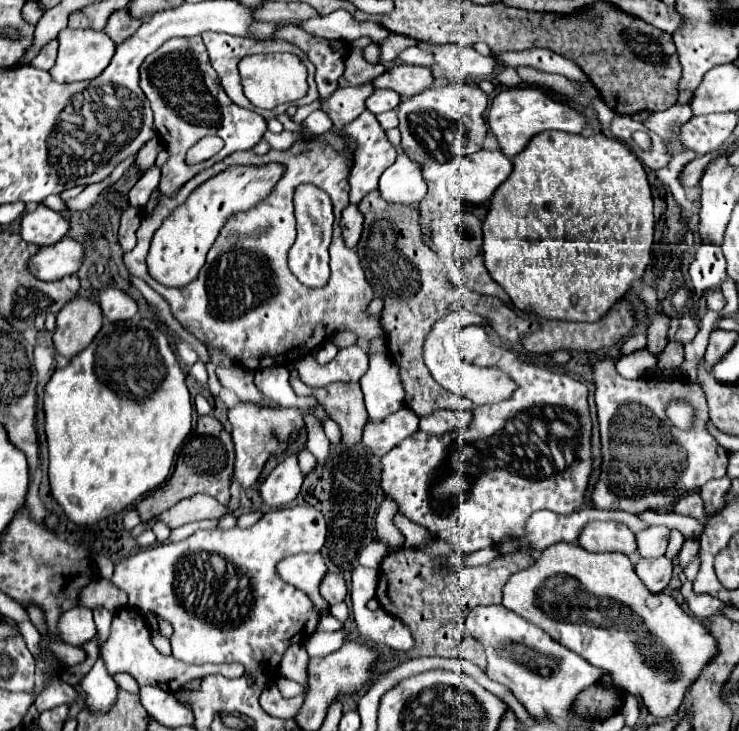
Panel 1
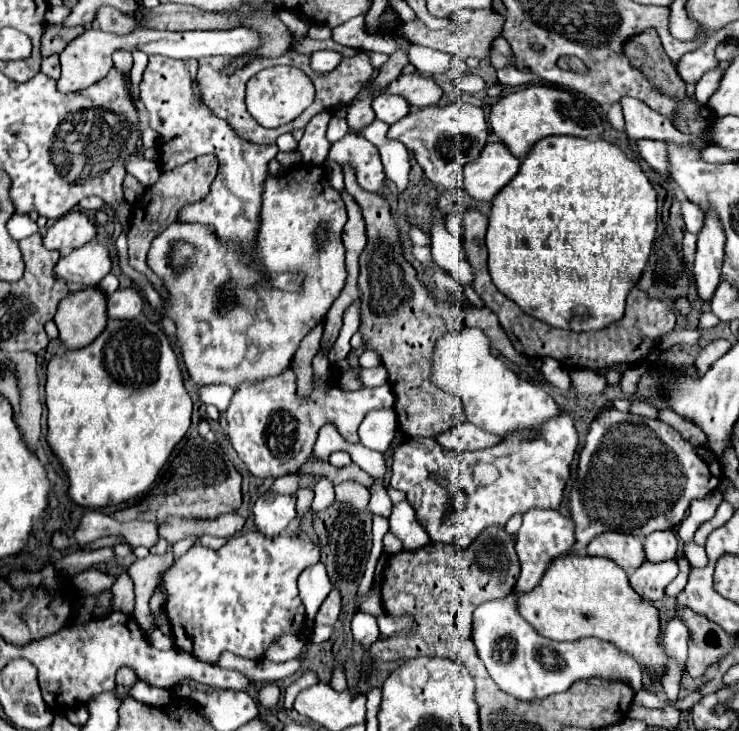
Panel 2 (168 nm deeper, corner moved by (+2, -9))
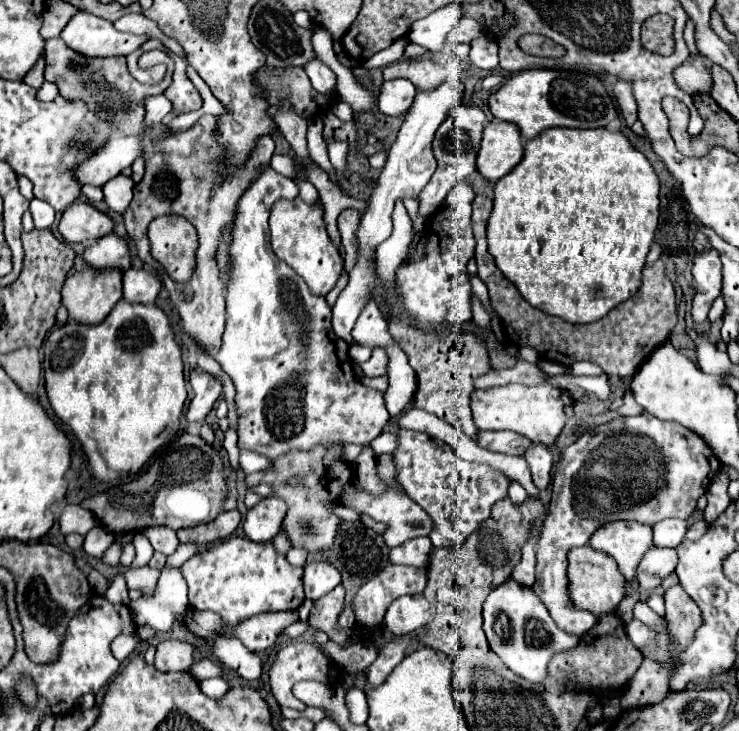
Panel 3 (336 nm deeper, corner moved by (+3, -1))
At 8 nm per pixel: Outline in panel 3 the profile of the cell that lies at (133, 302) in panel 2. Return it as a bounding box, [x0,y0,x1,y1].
[124,268,162,304]

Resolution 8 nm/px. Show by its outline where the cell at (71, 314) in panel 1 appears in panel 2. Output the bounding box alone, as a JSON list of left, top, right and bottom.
[53,286,107,348]

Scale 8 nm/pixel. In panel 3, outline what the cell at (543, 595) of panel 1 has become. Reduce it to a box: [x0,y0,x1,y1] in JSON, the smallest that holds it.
[568,546,626,618]

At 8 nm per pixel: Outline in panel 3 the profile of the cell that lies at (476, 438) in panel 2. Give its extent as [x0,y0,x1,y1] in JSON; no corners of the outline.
[476,430,530,456]

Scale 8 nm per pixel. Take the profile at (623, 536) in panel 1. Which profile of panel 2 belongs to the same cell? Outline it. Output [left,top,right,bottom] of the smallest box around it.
[587,532,645,572]

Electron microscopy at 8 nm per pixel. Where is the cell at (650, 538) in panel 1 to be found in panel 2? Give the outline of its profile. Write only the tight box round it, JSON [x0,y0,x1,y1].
[645,530,679,562]

